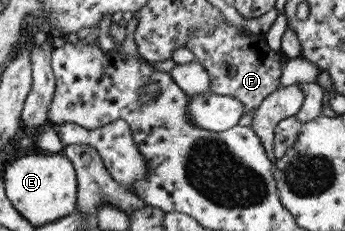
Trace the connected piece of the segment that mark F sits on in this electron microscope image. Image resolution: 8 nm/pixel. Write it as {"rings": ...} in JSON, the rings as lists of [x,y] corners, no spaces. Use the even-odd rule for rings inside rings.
{"rings":[[[225,21],[218,23],[213,31],[204,27],[194,31],[184,47],[190,49],[196,57],[195,61],[207,70],[210,79],[209,93],[238,99],[244,113],[257,108],[270,93],[279,88],[282,62],[288,60],[281,50],[269,48],[265,35],[237,29]]]}

